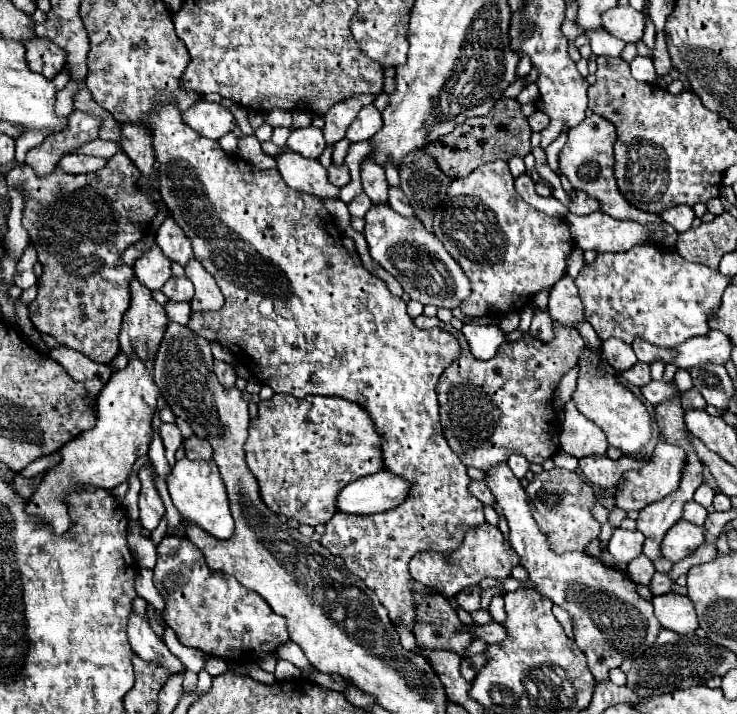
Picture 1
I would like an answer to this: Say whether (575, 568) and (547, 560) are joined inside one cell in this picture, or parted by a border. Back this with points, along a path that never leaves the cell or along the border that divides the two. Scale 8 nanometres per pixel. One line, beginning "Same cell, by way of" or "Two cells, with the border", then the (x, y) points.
Same cell, by way of (561, 570)

